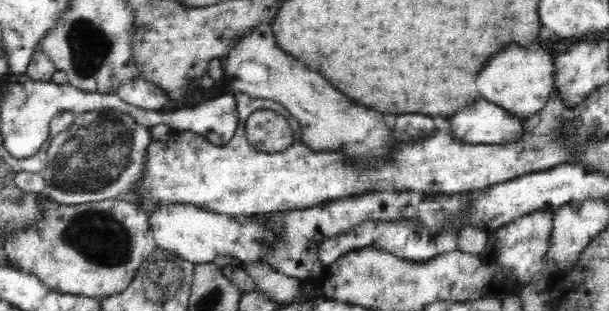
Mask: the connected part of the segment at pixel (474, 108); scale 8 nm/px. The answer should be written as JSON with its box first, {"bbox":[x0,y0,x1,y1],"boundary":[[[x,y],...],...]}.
{"bbox":[449,100,524,145],"boundary":[[[488,100],[462,108],[449,122],[450,133],[471,145],[518,142],[524,134],[524,120]]]}

